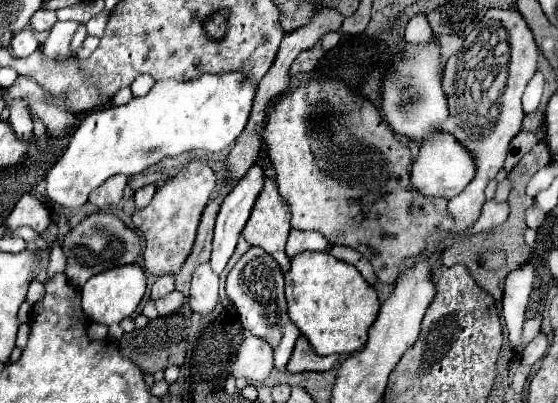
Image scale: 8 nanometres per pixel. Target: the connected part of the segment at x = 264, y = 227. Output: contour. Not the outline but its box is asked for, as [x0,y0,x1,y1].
[242,178,290,272]

